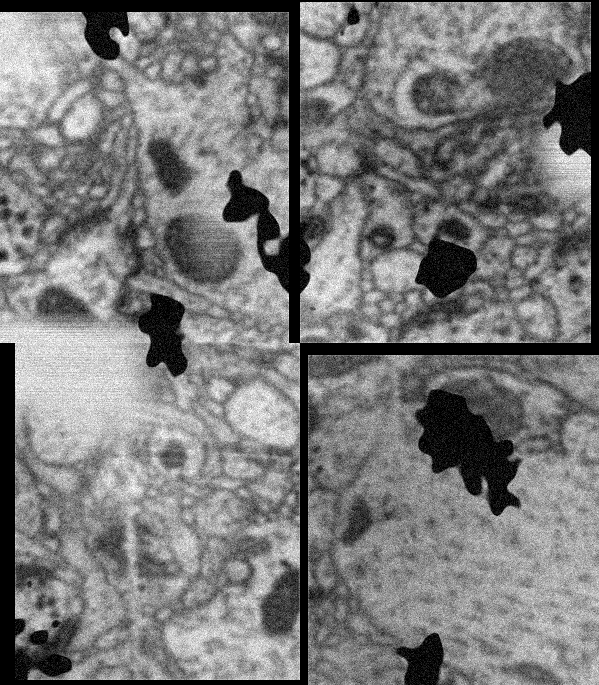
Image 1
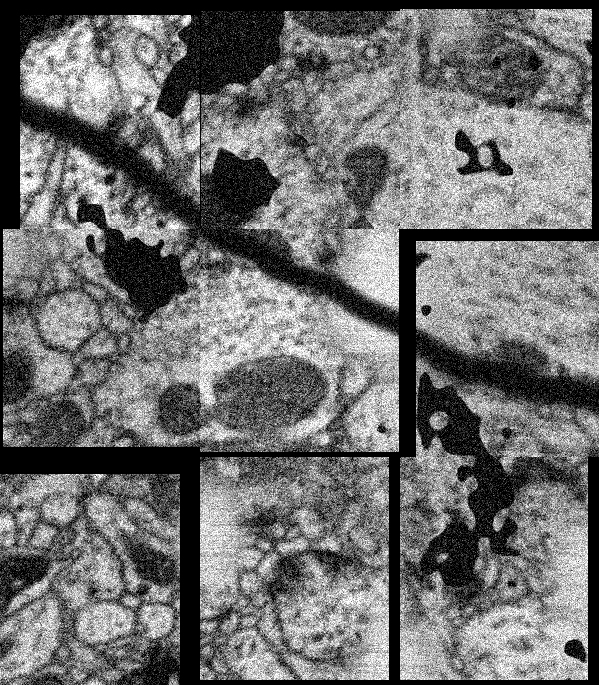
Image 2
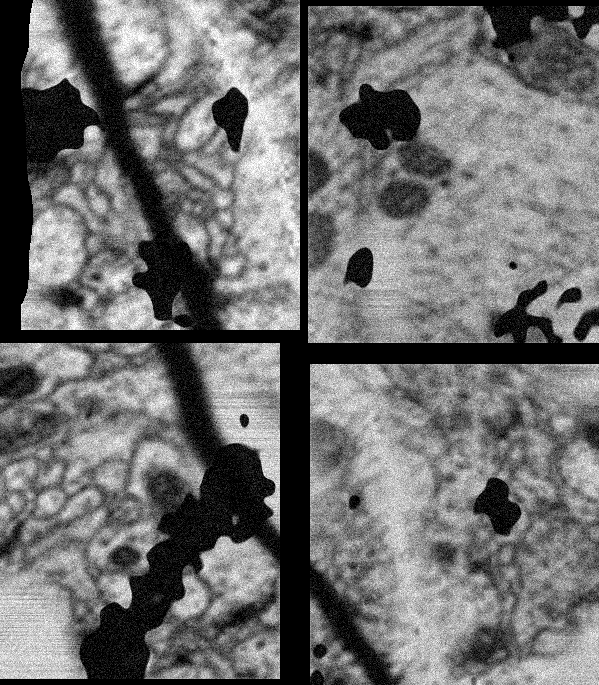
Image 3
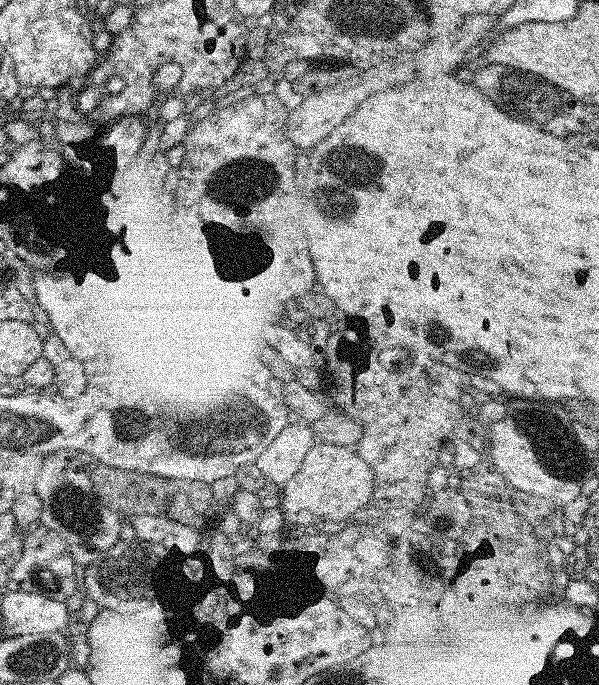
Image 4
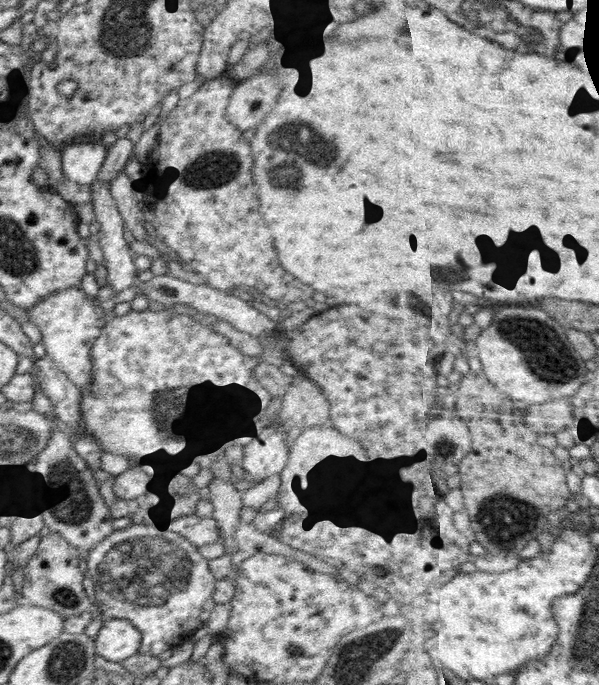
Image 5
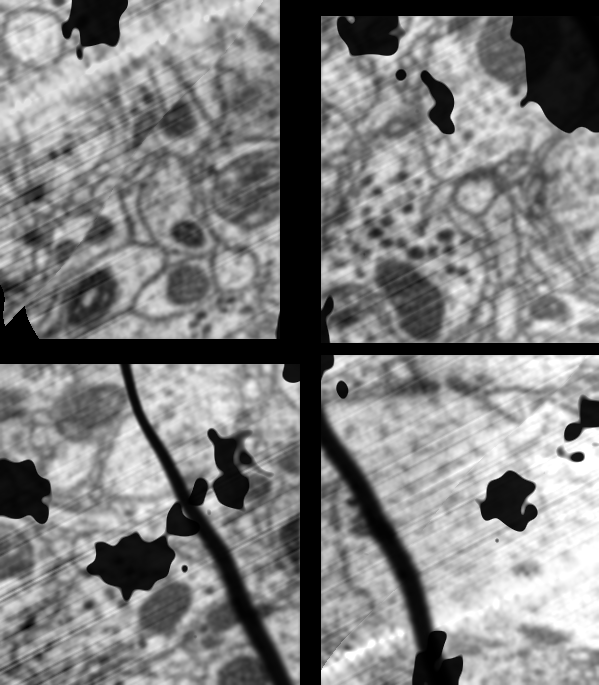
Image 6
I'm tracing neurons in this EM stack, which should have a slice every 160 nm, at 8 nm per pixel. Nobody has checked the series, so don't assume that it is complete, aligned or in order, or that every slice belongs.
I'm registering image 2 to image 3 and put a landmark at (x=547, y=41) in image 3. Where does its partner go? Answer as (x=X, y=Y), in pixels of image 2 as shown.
(x=496, y=45)

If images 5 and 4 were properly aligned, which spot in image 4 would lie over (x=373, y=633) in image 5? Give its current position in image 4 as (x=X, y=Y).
(x=351, y=661)

